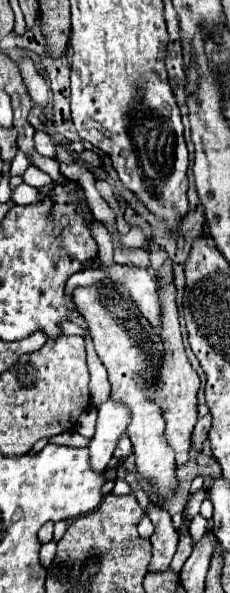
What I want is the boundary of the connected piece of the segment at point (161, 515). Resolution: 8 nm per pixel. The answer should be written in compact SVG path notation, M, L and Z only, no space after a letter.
M149 503L147 515L149 515L151 523L155 525L155 533L151 535L153 559L151 559L149 571L165 571L165 569L169 569L169 563L175 555L179 533L173 527L171 515L167 513L167 509L157 507L155 503Z

